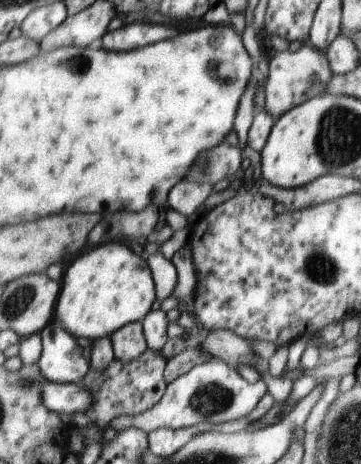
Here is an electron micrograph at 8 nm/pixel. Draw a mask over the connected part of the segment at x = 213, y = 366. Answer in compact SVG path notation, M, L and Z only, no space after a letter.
M211 357L207 362L196 365L185 375L168 384L163 399L154 408L137 416L116 417L110 423L110 427L114 428L117 433L129 428L137 428L150 434L159 428L190 428L201 421L205 421L206 425L235 421L247 415L266 391L263 381L248 382L231 366Z

